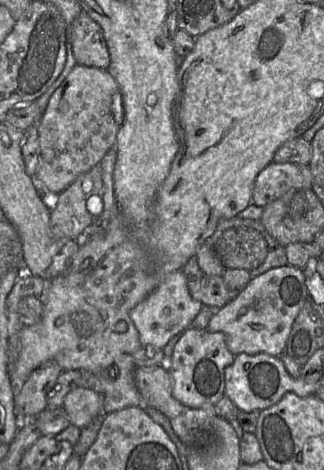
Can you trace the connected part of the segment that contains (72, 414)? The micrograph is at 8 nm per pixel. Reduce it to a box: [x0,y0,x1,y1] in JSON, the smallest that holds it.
[64,387,103,429]

